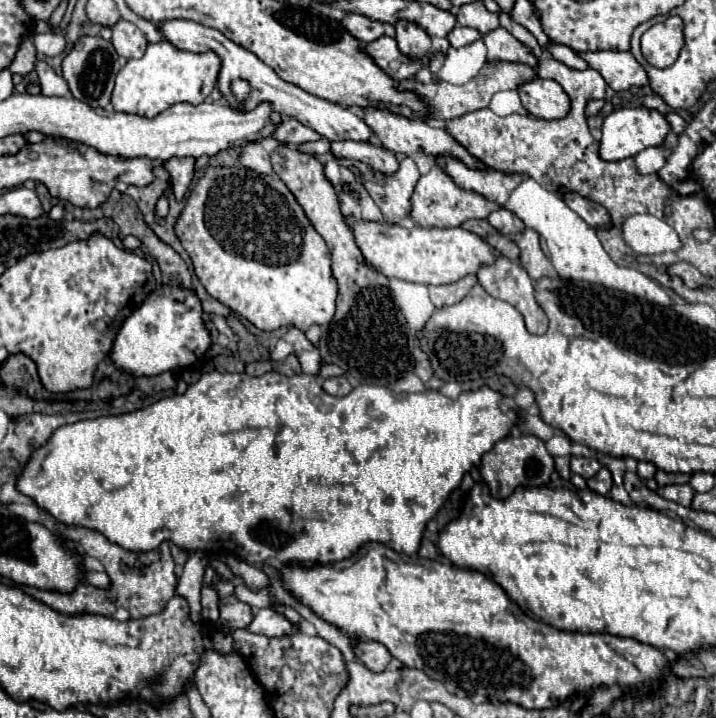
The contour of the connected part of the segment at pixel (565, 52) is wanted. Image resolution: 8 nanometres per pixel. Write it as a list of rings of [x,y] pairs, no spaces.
[[[549,41],[547,51],[549,51],[557,61],[563,61],[563,63],[569,65],[569,67],[575,67],[575,69],[587,69],[587,67],[589,67],[589,65],[587,65],[581,57],[577,57],[567,45],[559,45],[559,43]]]

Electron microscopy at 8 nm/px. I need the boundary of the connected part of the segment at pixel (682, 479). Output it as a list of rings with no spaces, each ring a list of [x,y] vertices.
[[[657,471],[655,481],[659,483],[659,487],[663,485],[681,485],[681,483],[689,483],[691,475],[685,473],[665,473],[665,471]]]

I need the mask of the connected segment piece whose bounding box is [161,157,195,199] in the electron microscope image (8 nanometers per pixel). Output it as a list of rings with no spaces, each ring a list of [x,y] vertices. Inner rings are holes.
[[[175,157],[175,159],[167,159],[161,163],[173,177],[173,191],[175,191],[177,199],[181,199],[185,195],[185,191],[189,189],[189,183],[193,179],[193,163],[195,163],[195,159],[191,159],[191,157],[183,157],[183,159]]]

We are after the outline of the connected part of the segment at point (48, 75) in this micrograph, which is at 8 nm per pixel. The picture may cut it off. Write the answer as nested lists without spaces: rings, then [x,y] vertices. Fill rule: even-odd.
[[[45,61],[35,63],[35,73],[39,77],[39,83],[45,95],[69,95],[67,81],[61,75],[57,75]]]

